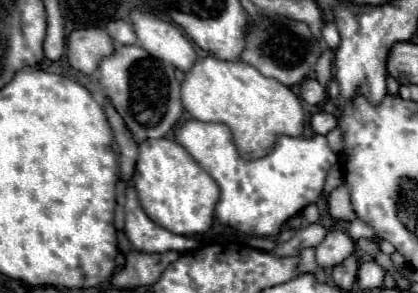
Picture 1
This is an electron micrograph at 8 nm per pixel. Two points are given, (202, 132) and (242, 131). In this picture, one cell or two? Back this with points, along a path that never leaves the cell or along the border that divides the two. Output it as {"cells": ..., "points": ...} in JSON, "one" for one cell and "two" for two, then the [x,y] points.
{"cells":"two","points":[[188,117],[197,119],[197,121],[228,125],[233,132],[233,137],[241,157],[246,159]]}

